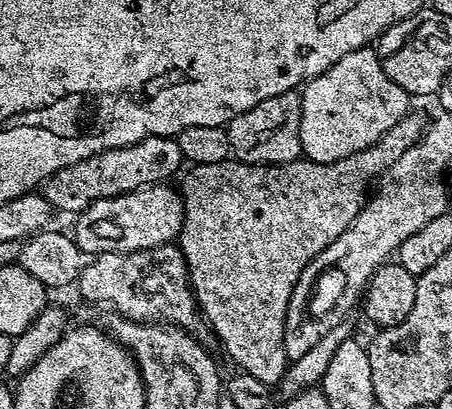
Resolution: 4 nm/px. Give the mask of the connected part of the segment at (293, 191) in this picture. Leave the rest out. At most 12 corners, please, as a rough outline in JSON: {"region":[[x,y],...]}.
{"region":[[419,140],[191,167],[178,245],[237,371],[279,387],[295,282]]}

